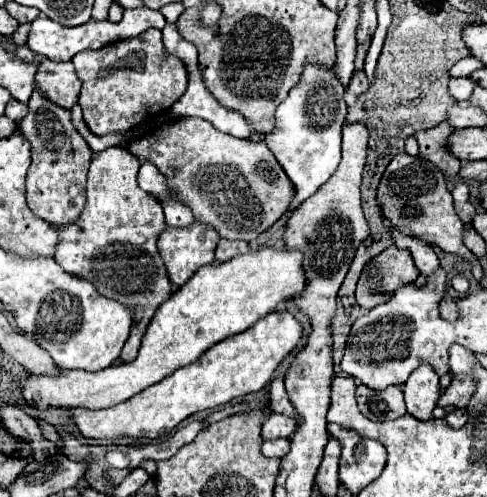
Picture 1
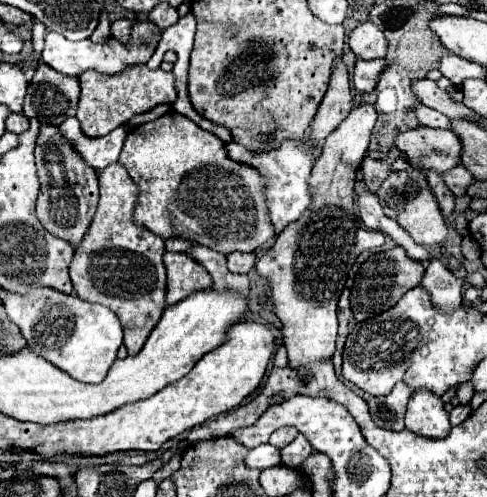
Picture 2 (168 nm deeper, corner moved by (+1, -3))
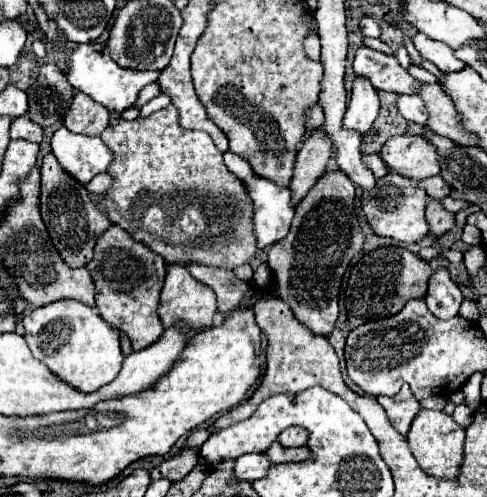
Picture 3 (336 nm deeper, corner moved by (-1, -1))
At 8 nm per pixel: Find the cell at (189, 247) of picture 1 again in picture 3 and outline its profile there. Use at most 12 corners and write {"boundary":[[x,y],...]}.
{"boundary":[[171,264],[157,308],[163,328],[211,326],[217,302]]}

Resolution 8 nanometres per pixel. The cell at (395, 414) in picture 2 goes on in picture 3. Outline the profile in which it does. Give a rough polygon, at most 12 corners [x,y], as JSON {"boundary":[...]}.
{"boundary":[[405,384],[395,396],[379,396],[391,424],[407,436],[419,402]]}

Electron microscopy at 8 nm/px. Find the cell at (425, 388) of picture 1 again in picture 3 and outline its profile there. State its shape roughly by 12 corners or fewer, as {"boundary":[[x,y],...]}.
{"boundary":[[423,408],[407,442],[421,470],[457,480],[465,430]]}

